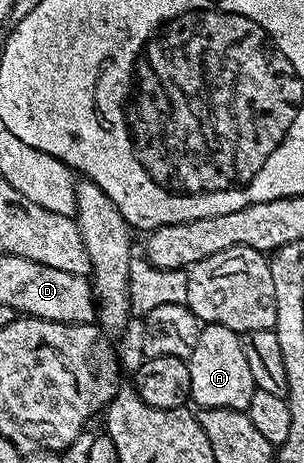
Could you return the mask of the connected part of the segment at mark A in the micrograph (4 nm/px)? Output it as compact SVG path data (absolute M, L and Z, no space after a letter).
M205 324L198 332L196 349L192 349L188 362L192 373L190 399L195 403L195 408L249 412L252 393L256 388L252 369L248 369L248 361L244 358L244 345L239 332L224 325Z

